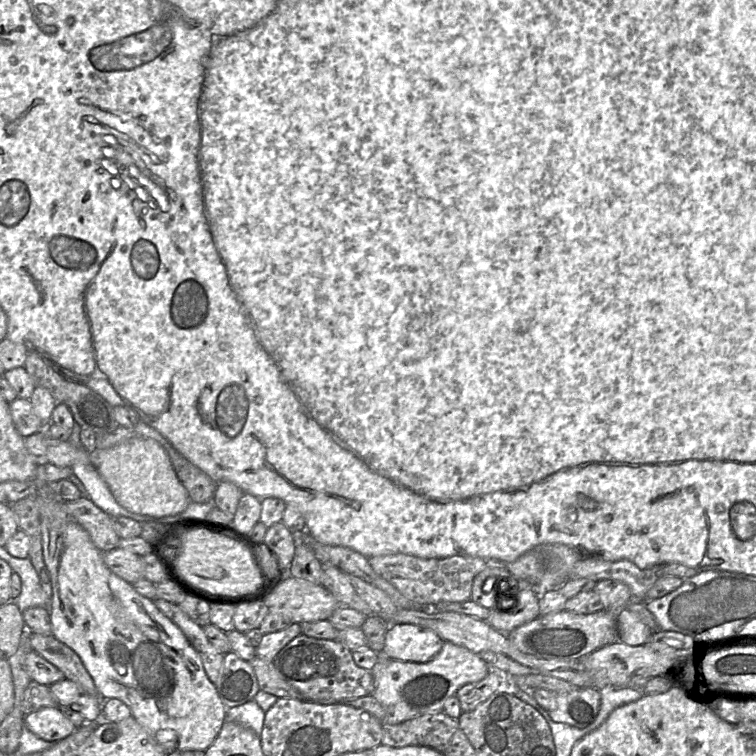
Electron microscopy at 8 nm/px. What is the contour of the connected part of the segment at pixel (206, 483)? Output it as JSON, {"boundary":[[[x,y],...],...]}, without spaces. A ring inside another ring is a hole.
{"boundary":[[[164,445],[178,479],[187,490],[190,500],[195,503],[205,503],[213,500],[217,482],[204,471],[191,463],[173,446]]]}

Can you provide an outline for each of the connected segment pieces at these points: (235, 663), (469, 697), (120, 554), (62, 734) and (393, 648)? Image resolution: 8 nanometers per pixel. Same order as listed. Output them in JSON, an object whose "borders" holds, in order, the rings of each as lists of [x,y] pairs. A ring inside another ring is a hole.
{"borders":[[[[234,652],[224,655],[217,692],[224,706],[233,708],[254,699],[260,690],[253,667]]],[[[492,669],[484,679],[459,688],[455,696],[459,699],[462,713],[474,710],[495,693],[501,684],[502,673],[506,672]]],[[[114,548],[103,552],[105,565],[118,577],[132,584],[143,576],[143,559],[122,548]]],[[[41,708],[26,715],[25,727],[34,735],[47,742],[59,742],[77,729],[59,708]]],[[[390,623],[382,654],[392,660],[427,663],[438,654],[444,642],[430,629],[413,624]]]]}

